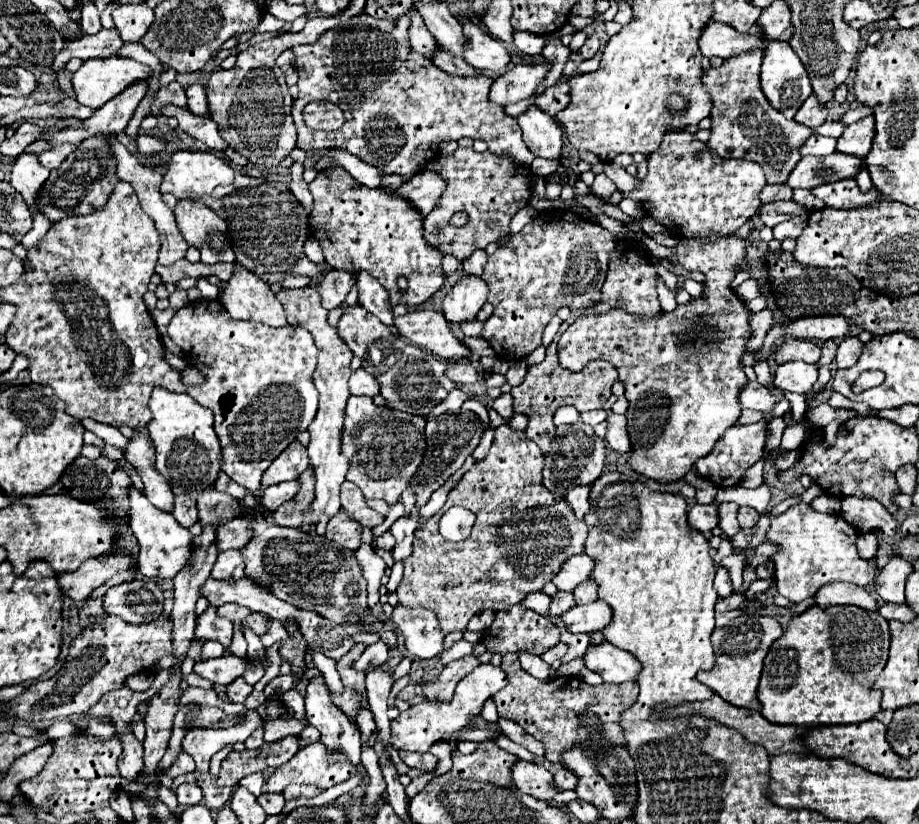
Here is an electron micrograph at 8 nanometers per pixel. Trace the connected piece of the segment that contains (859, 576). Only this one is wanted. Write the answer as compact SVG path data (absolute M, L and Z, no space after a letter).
M798 502L784 514L774 516L766 532L766 542L778 546L778 550L770 556L774 562L778 592L796 604L814 596L820 586L834 580L844 580L858 586L872 584L880 570L876 564L870 564L870 560L862 560L858 556L854 546L856 538L858 530L840 514L816 512L806 502Z

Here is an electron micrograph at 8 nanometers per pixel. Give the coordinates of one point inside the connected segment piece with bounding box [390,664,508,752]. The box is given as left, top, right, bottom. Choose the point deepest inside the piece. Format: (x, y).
(417, 729)

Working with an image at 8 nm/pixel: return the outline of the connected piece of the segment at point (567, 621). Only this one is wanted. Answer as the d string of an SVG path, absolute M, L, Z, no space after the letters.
M598 600L598 602L584 604L584 606L574 606L568 612L564 612L560 618L568 632L592 634L592 632L600 632L604 626L610 624L612 612L604 602Z

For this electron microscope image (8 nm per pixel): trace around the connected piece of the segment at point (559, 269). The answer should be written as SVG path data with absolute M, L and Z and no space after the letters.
M550 210L538 214L522 232L510 236L510 242L498 248L484 268L482 280L488 284L488 302L494 306L494 314L484 322L482 338L494 348L496 356L504 360L522 360L538 346L542 346L542 332L552 316L562 308L590 308L600 302L600 290L608 270L610 250L616 246L612 232L598 222L586 220L570 210Z

